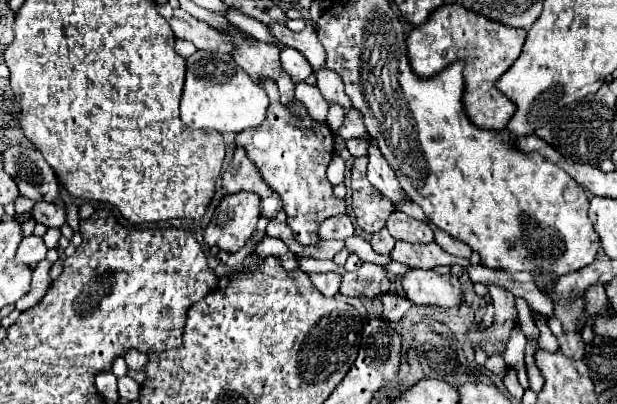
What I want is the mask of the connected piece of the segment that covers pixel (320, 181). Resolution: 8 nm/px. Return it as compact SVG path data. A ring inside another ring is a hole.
M266 79L262 85L270 97L266 121L256 129L244 129L236 137L236 143L248 151L248 157L254 159L264 181L282 197L288 215L286 223L296 241L302 245L316 245L320 241L318 227L328 217L346 213L346 201L334 197L332 183L326 177L334 153L334 135L326 123L312 121L298 101L292 107L284 107L278 99L278 87L274 81Z

